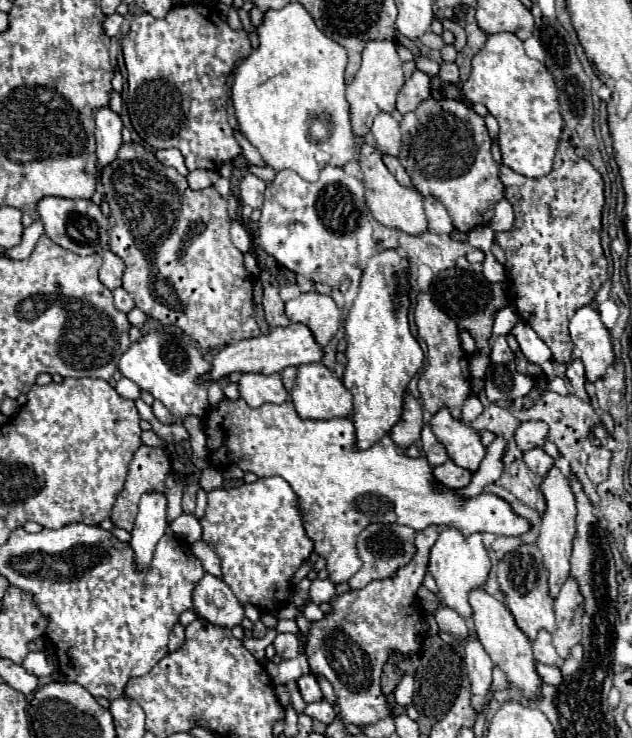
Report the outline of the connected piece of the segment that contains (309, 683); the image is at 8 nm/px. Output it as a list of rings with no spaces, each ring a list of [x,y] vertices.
[[[312,674],[300,676],[300,678],[296,680],[296,684],[298,684],[298,690],[300,690],[300,694],[302,694],[302,698],[304,698],[306,704],[310,704],[310,702],[320,702],[320,700],[322,700],[322,692],[320,692],[318,680],[316,680]]]

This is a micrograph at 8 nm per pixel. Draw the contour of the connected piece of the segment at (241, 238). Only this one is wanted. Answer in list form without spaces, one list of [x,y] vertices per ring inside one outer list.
[[[232,222],[230,234],[232,234],[232,242],[234,242],[234,246],[236,246],[240,252],[244,252],[244,254],[250,252],[250,246],[252,246],[250,236],[246,234],[246,230],[244,230],[238,222]]]

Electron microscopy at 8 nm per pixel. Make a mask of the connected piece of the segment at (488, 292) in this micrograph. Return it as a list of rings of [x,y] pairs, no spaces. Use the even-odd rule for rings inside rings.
[[[448,268],[442,270],[440,274],[436,274],[432,286],[432,300],[438,304],[438,308],[442,308],[442,312],[446,312],[452,320],[456,320],[456,324],[470,332],[470,336],[476,340],[476,346],[482,350],[478,360],[470,362],[470,370],[474,378],[484,378],[486,366],[488,366],[488,338],[492,334],[492,324],[494,324],[494,316],[500,308],[508,306],[508,288],[504,282],[492,284],[488,282],[480,272],[476,270],[458,270],[458,268]]]

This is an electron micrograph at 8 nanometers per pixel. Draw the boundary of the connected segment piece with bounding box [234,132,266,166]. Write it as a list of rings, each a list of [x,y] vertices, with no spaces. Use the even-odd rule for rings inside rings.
[[[236,132],[234,134],[236,136],[236,140],[238,140],[238,144],[242,146],[242,156],[252,164],[252,166],[266,166],[266,162],[262,160],[262,156],[260,156],[260,152],[240,134],[240,132]]]

